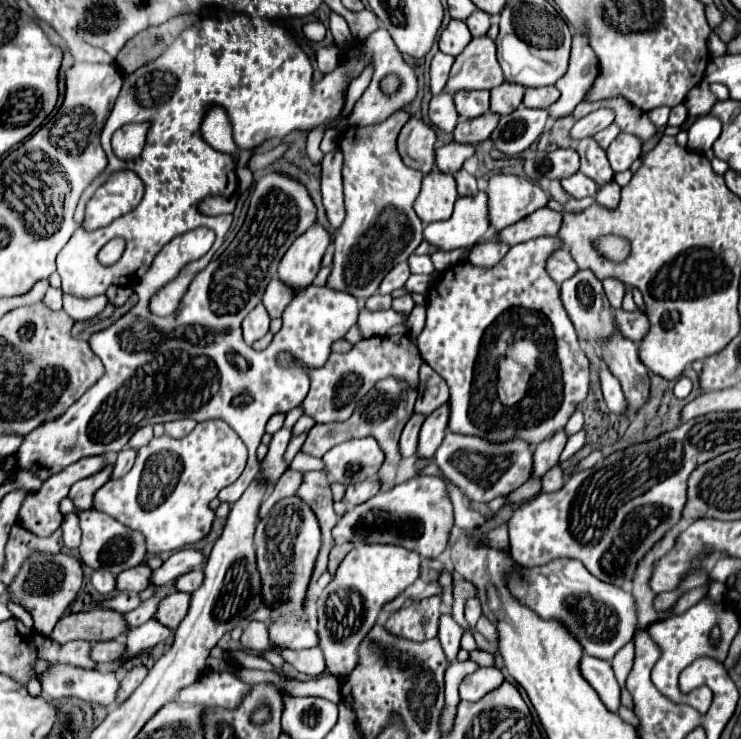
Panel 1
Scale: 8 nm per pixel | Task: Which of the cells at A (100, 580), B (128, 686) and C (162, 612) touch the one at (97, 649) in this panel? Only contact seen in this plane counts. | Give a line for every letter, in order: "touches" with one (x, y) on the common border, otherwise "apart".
A: apart
B: apart
C: apart

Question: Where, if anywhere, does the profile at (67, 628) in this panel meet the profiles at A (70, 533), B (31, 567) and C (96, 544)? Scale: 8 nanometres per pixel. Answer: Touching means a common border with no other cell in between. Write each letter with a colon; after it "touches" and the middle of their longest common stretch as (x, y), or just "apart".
A: apart
B: touches (55, 624)
C: apart

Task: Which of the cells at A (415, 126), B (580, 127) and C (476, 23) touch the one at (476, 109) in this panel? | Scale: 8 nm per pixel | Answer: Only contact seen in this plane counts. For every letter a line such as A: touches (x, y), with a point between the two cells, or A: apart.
A: apart
B: apart
C: apart

